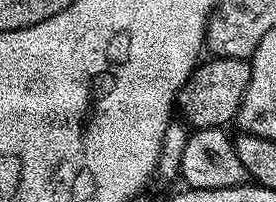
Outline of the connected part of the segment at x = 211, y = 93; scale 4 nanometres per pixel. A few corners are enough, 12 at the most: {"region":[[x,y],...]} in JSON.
{"region":[[245,58],[209,59],[178,93],[194,130],[226,128],[246,95]]}

